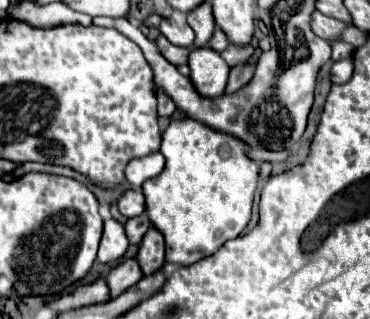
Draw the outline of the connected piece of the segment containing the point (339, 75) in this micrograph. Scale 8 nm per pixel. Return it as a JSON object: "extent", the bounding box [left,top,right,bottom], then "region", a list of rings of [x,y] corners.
{"extent":[330,60,352,84],"region":[[[340,60],[334,62],[330,68],[330,82],[332,84],[344,84],[352,76],[352,60]]]}

